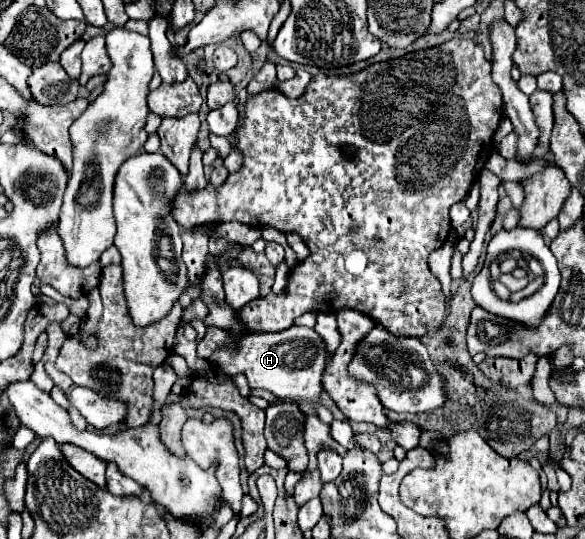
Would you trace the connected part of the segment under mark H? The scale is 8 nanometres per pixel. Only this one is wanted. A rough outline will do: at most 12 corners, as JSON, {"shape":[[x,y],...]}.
{"shape":[[309,327],[245,333],[209,363],[281,399],[319,399],[327,365]]}

